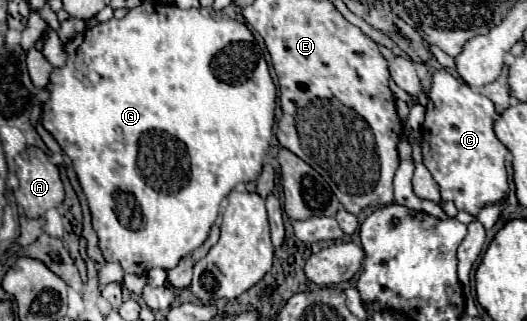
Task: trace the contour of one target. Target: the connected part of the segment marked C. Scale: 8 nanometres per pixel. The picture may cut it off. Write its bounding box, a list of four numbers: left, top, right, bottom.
[421,71,509,215]

